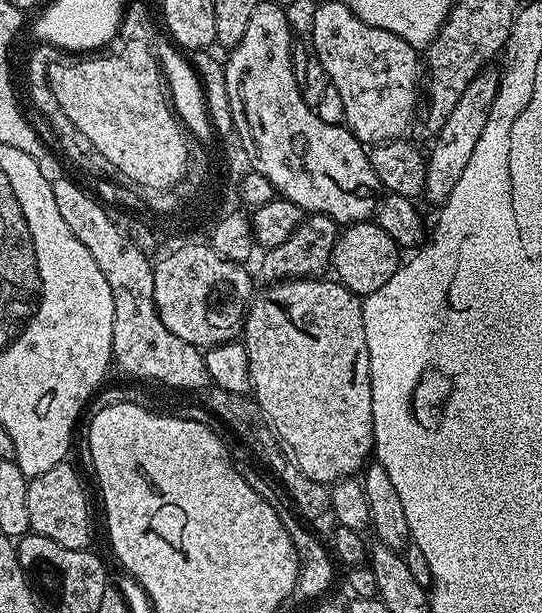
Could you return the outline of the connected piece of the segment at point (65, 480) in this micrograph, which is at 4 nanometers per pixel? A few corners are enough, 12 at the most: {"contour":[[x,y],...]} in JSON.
{"contour":[[64,463],[30,478],[31,532],[90,550],[91,501]]}

